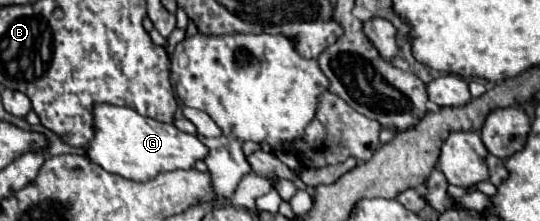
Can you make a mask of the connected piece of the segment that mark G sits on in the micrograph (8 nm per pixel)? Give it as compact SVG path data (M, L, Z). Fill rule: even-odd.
M98 103L94 105L92 113L94 137L86 147L86 155L92 163L100 165L108 173L116 173L134 181L148 181L162 171L190 169L208 153L208 149L196 139L196 135L182 133L174 125L160 123L150 117L142 117L130 107Z

